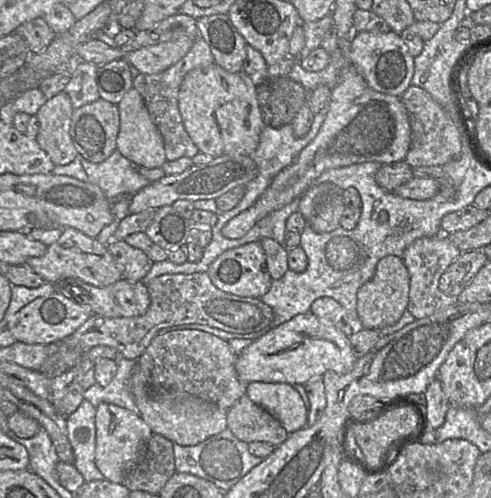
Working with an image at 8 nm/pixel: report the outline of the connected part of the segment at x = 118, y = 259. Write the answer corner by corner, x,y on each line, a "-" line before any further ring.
124,240
110,241
106,248
114,261
122,267
122,279
129,283
141,282
153,264
144,252

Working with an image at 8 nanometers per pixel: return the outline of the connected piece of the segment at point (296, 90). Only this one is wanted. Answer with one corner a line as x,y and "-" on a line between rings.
289,77
257,81
256,96
264,125
273,128
290,124
306,103
306,90

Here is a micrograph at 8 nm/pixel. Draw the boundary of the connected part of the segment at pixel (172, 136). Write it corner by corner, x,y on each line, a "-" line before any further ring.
198,36
186,55
165,71
157,74
139,73
133,78
133,88
142,96
149,115
162,136
165,157
168,162
181,157
192,158
199,153
183,126
178,108
178,92
183,78
189,71
207,67
212,63
214,63
214,58
209,46

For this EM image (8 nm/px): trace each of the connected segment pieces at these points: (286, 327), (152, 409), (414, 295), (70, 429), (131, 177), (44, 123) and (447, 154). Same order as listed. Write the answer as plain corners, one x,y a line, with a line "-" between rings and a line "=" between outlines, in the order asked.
307,312
255,339
238,354
235,368
244,384
269,382
304,385
316,377
322,377
326,371
346,374
353,369
356,360
348,336
330,321
=
137,363
128,380
128,388
139,410
139,416
154,434
160,434
172,443
193,446
227,429
227,411
210,402
176,391
166,393
163,398
154,396
145,373
=
445,234
419,238
405,249
401,259
407,268
410,278
406,310
415,319
428,317
456,302
456,297
444,294
440,291
438,284
440,276
460,254
461,251
=
83,400
77,409
65,418
67,439
72,447
73,465
85,482
103,480
95,466
95,407
=
117,150
101,163
89,162
80,156
79,162
87,175
87,181
97,185
112,202
115,220
122,220
130,215
130,197
150,183
=
63,91
47,100
35,114
39,125
35,140
54,166
67,165
78,155
70,136
73,110
=
410,85
401,95
408,114
411,142
405,161
411,168
420,166
443,166
456,159
462,148
459,127
443,108
424,89

